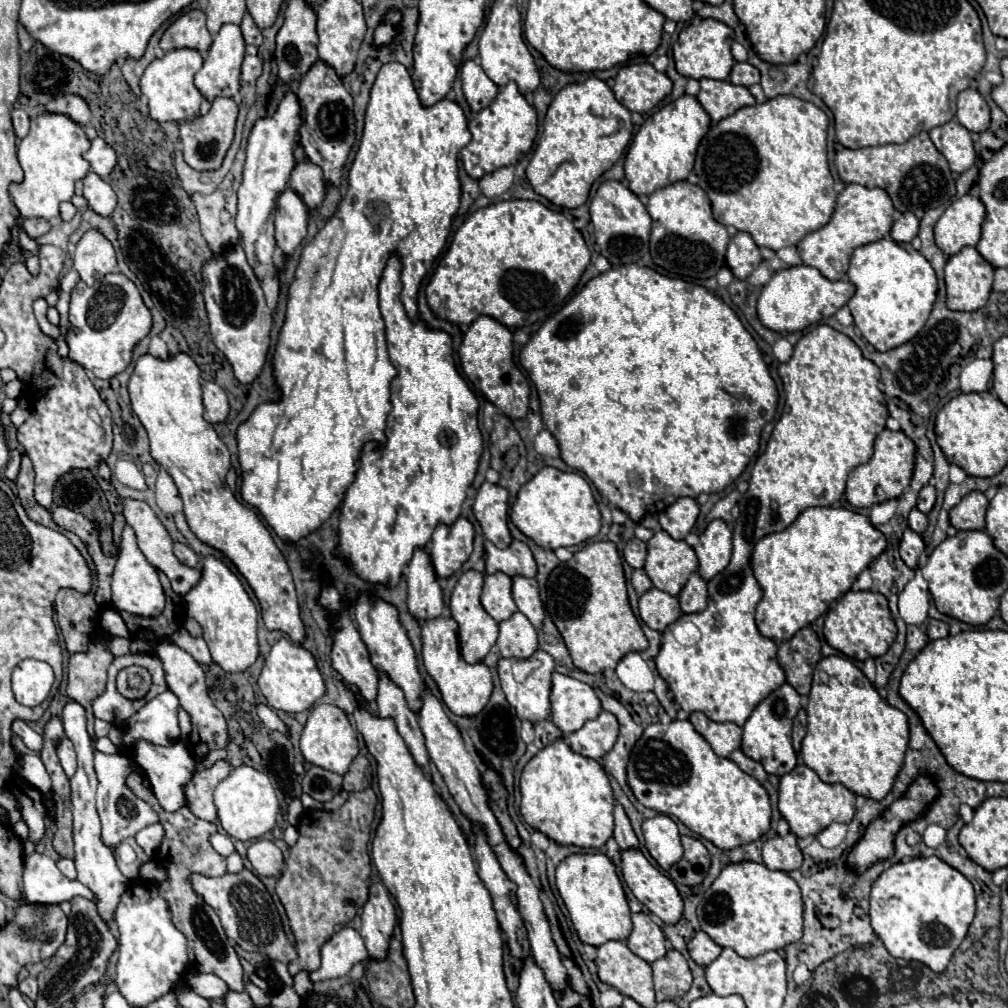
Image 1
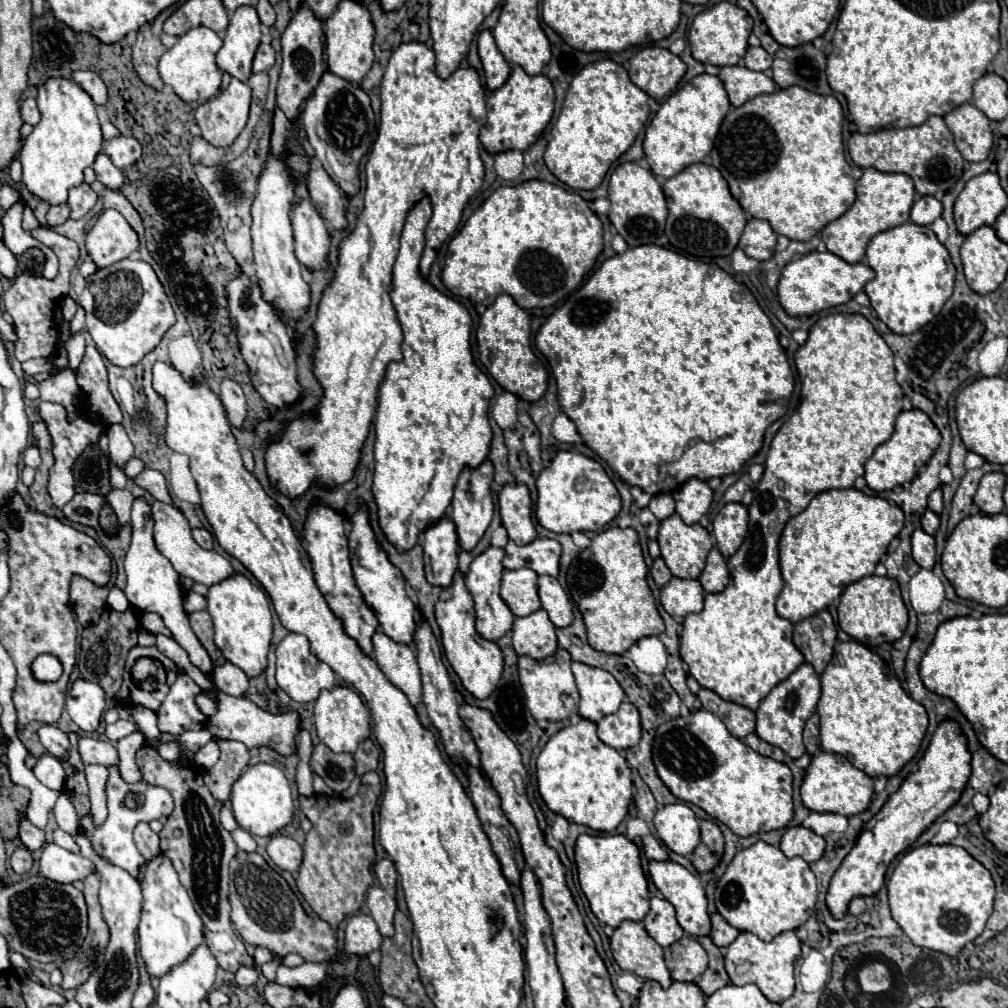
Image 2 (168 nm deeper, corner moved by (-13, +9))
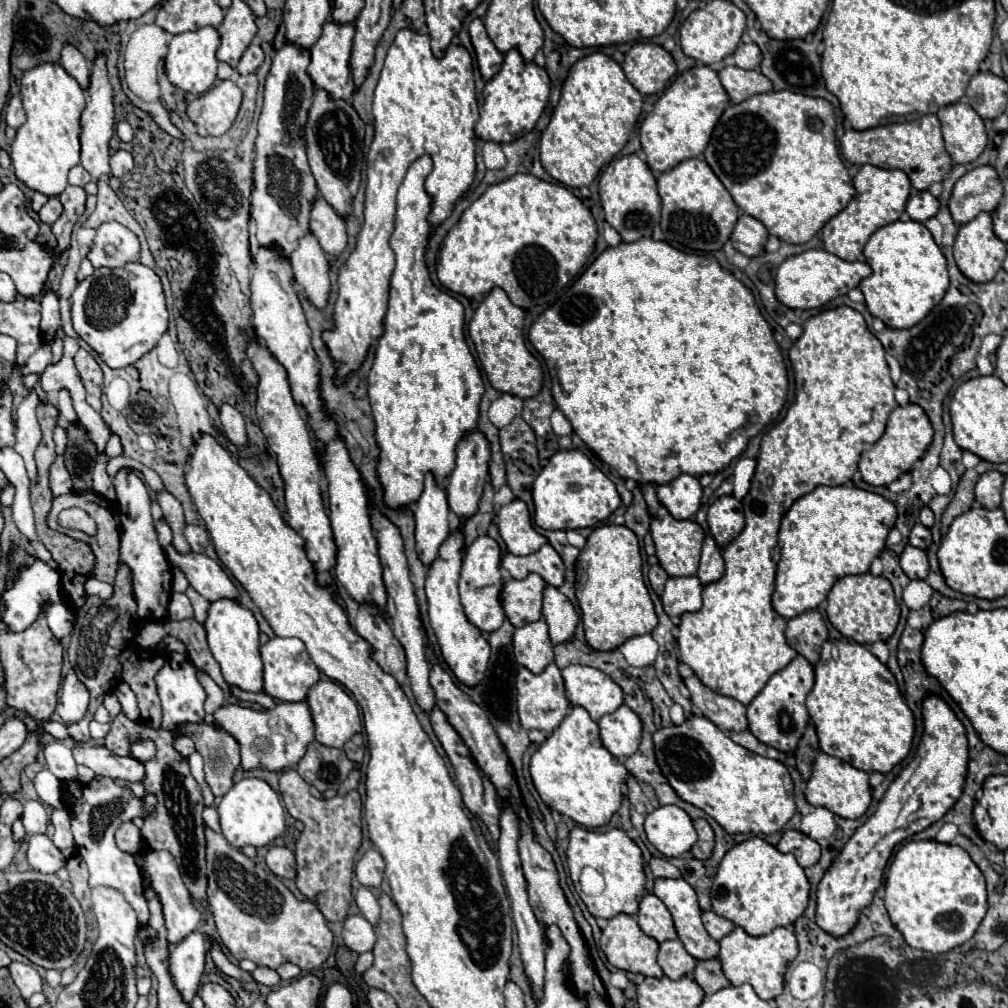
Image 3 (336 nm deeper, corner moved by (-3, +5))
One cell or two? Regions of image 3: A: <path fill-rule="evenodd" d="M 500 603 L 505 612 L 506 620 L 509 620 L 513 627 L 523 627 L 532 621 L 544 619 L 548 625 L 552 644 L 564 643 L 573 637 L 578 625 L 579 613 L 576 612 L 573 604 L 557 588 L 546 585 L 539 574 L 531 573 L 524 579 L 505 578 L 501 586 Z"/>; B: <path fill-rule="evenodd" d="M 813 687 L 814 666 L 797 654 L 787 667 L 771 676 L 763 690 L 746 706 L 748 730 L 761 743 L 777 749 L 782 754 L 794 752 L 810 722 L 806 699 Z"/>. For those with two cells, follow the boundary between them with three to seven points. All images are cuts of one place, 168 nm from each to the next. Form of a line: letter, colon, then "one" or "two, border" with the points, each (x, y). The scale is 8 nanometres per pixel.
A: two, border (546, 585), (541, 591), (542, 618)
B: one

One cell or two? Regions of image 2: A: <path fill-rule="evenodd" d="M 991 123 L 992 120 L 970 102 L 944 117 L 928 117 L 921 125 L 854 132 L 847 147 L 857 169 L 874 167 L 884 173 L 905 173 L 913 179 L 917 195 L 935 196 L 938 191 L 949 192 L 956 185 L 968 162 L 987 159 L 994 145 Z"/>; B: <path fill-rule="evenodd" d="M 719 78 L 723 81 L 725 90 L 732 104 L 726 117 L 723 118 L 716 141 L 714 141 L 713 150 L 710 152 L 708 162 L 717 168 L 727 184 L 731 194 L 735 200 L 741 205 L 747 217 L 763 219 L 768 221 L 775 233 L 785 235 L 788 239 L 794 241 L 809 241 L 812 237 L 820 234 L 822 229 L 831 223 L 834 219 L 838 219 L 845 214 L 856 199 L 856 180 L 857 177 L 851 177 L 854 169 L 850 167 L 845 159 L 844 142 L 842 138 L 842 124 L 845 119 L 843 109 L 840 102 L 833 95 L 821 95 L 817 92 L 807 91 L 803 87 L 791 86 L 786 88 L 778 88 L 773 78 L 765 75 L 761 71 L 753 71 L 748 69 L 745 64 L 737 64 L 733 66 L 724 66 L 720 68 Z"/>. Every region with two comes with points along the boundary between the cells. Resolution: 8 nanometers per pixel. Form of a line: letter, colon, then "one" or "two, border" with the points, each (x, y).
A: two, border (944, 117), (943, 120), (953, 137), (954, 146), (967, 162)
B: two, border (778, 89), (773, 92), (757, 94), (739, 106), (732, 106)

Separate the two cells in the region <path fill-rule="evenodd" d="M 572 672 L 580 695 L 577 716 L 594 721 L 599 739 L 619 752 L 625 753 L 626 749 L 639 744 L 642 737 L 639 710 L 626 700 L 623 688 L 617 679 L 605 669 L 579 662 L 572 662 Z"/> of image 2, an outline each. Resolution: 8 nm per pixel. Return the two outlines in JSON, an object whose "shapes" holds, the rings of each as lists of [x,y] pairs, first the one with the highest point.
{"shapes":[[[[572,662],[572,672],[580,695],[577,716],[597,724],[626,700],[623,688],[609,671]]],[[[624,700],[616,712],[606,715],[596,725],[599,739],[619,752],[625,753],[626,749],[635,747],[641,741],[639,710],[629,700]]]]}

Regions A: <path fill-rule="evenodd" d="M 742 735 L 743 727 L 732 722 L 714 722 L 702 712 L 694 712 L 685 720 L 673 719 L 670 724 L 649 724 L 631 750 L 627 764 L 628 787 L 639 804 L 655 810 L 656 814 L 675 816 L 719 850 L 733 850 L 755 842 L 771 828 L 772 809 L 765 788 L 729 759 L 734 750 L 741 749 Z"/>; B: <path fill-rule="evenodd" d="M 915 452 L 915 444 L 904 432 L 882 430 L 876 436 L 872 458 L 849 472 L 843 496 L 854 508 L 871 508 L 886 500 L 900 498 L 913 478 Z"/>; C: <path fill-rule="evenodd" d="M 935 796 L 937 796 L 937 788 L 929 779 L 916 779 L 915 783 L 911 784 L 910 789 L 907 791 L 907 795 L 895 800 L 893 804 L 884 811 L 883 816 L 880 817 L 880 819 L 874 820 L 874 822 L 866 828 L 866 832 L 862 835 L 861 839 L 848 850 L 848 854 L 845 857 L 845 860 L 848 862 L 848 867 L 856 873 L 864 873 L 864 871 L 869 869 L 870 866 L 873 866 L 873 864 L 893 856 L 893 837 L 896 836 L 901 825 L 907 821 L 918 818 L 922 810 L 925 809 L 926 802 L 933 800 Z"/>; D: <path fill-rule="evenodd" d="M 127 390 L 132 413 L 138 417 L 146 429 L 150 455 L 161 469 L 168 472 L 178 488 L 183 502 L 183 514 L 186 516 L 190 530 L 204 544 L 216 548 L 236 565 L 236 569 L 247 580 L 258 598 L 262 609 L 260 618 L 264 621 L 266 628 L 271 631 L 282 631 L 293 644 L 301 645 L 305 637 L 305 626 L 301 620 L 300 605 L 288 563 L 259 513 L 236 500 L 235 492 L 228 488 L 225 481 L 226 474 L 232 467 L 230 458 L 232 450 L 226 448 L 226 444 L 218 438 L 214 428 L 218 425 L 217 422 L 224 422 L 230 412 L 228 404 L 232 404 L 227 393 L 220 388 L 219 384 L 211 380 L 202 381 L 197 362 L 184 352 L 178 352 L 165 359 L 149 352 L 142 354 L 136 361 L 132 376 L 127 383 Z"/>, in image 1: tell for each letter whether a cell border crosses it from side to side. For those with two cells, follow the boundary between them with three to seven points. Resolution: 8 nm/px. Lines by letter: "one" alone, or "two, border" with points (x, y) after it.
A: two, border (689, 719), (695, 731), (711, 749), (721, 757), (728, 758)
B: one
C: one
D: two, border (202, 381), (200, 383), (200, 398), (203, 406), (203, 417), (214, 425)

